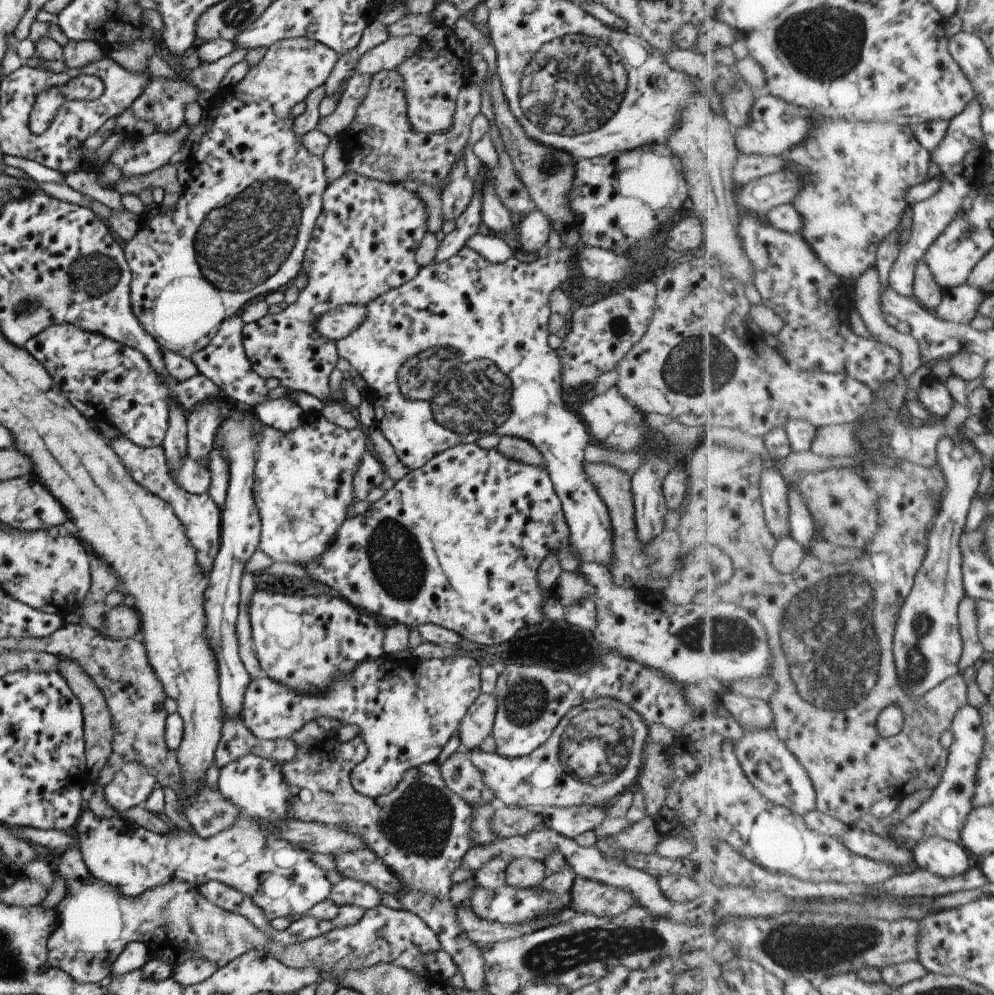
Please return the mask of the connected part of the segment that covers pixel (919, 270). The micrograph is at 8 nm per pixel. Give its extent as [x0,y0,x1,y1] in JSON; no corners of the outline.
[914,258,944,311]

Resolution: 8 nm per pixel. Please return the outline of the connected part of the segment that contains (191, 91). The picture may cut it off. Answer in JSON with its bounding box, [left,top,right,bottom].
[129,78,196,133]

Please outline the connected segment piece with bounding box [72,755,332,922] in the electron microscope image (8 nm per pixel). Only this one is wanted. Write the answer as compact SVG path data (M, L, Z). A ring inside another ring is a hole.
M245 755L223 765L218 770L215 786L236 808L236 821L226 829L209 838L202 839L194 831L186 832L169 824L166 834L147 831L142 826L127 821L123 815L109 817L95 816L88 808L81 811L72 830L78 837L77 846L89 872L105 883L113 885L124 897L140 897L147 890L164 885L175 879L195 887L209 881L219 882L248 896L260 908L267 922L285 916L301 917L317 902L328 898L331 885L324 876L324 870L309 861L309 853L285 839L276 836L276 828L289 817L290 792L285 784L280 765L255 756Z

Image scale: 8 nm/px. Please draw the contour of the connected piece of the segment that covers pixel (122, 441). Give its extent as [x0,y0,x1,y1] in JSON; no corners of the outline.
[109,436,220,572]

